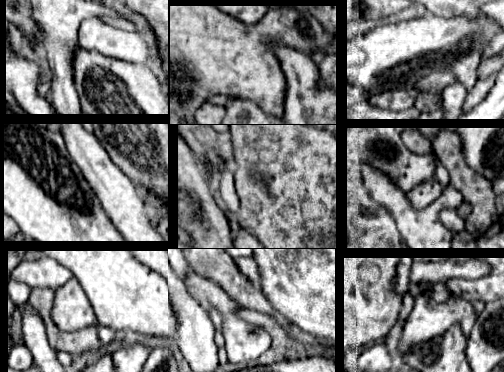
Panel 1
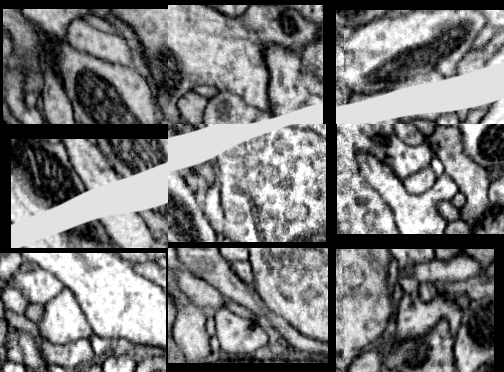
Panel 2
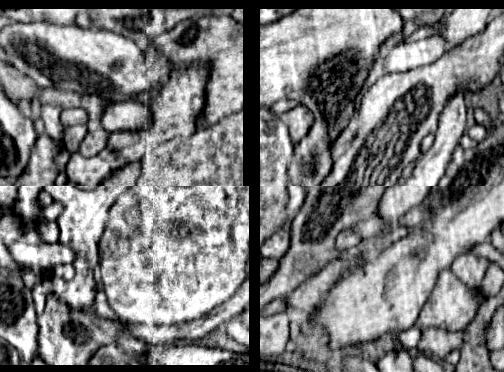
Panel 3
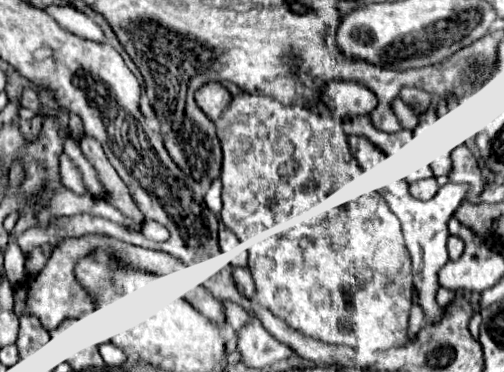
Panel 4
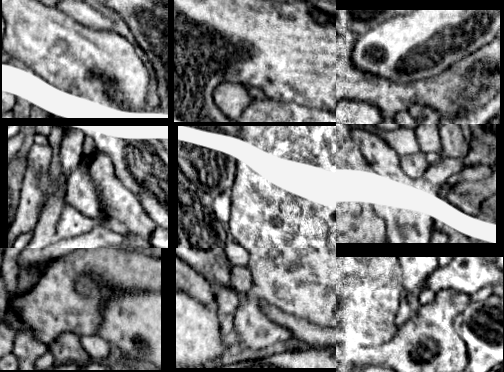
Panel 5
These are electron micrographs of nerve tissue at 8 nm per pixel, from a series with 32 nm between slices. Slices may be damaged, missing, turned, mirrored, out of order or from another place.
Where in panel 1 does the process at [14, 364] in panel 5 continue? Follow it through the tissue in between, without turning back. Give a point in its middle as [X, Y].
[20, 359]

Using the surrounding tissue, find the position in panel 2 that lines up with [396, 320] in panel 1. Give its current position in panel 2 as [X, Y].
[383, 326]

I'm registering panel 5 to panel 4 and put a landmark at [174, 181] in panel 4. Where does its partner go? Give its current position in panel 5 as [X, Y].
[185, 189]

